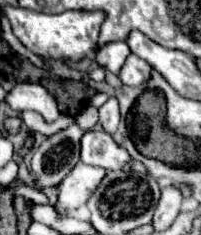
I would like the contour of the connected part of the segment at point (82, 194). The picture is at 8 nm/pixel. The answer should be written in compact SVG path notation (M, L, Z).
M77 163L73 171L59 185L57 205L65 211L75 211L79 205L87 203L91 193L97 189L99 181L105 177L105 169Z

